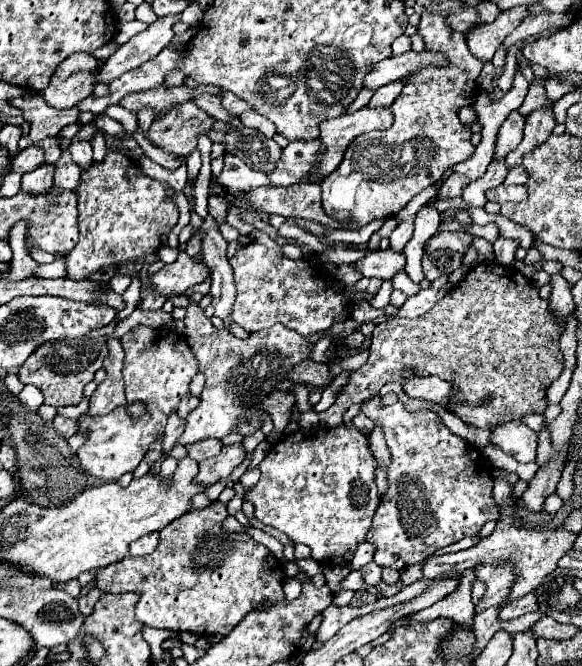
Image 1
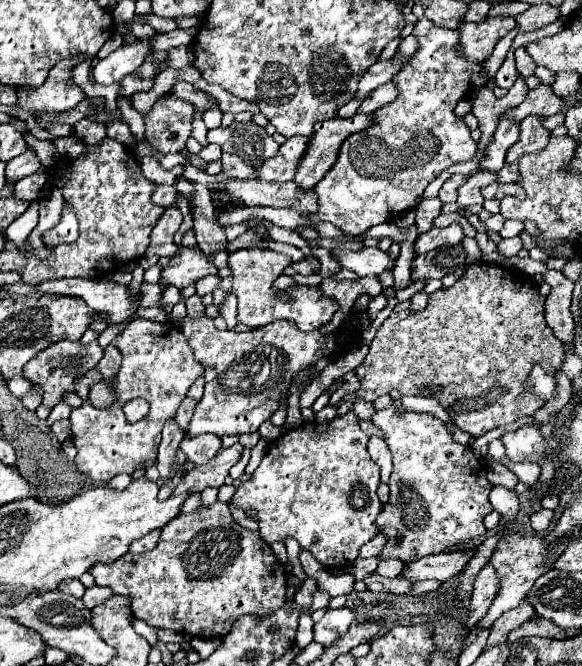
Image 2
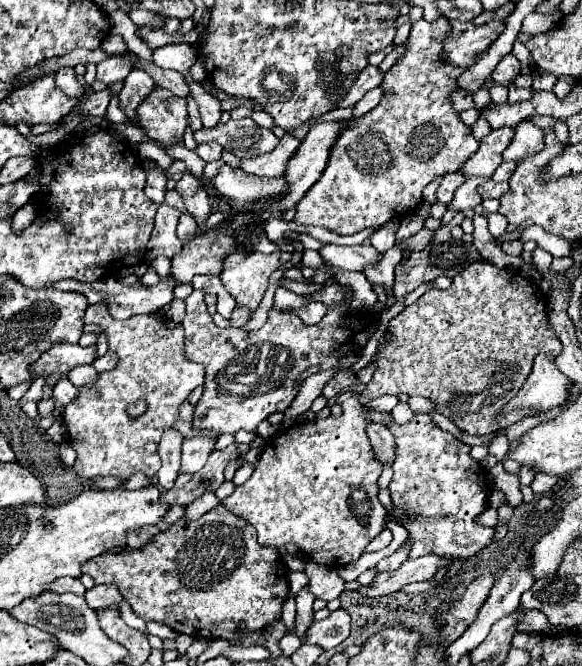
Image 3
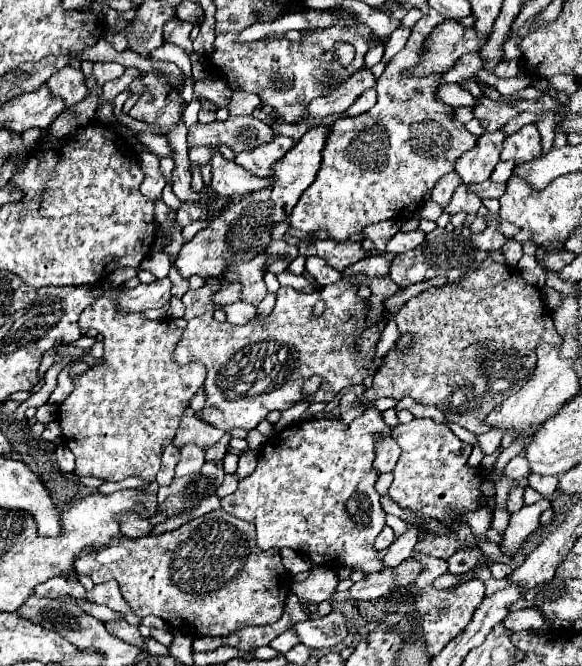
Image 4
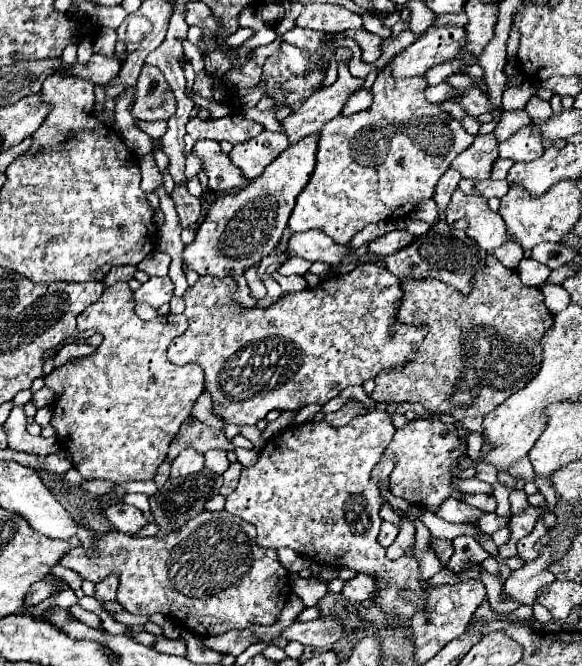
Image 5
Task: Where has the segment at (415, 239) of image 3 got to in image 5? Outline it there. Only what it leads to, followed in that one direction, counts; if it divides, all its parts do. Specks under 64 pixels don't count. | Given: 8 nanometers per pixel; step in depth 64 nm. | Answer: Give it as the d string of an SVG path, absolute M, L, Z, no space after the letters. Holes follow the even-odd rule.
M392 230L372 242L368 242L368 254L376 254L376 256L388 256L394 250L400 250L404 246L408 246L414 240L412 234L408 232L400 232L400 230Z

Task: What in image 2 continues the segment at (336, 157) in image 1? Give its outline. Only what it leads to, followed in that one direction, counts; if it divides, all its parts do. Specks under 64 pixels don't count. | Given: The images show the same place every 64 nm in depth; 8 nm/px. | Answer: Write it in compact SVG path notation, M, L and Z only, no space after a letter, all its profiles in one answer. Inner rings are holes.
M354 114L352 118L330 118L316 122L314 134L310 136L310 146L298 162L298 170L294 174L294 182L302 186L302 190L312 190L320 178L332 168L336 162L336 154L340 144L354 132L370 126L370 114Z

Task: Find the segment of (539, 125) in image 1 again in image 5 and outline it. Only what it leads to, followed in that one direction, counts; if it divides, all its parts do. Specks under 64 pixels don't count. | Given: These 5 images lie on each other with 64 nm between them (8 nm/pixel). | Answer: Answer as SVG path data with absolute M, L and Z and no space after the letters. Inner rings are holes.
M534 126L520 128L514 136L500 142L500 158L510 158L514 162L530 162L542 156L544 142Z

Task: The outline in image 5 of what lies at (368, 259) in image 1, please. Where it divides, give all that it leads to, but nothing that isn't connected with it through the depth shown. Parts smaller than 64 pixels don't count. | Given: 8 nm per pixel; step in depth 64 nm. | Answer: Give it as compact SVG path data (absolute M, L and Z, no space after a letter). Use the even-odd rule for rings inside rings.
M308 230L308 232L294 232L288 240L286 252L288 258L304 258L310 262L326 262L330 266L338 266L340 260L348 254L346 246L336 246L336 242L322 234L322 230Z

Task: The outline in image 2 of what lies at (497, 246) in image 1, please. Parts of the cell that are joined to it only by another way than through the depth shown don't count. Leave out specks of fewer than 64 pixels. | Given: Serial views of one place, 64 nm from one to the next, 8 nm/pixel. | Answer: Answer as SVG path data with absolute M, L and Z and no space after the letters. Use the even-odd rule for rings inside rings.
M518 236L508 238L508 240L502 240L498 244L498 250L500 250L502 256L516 256L522 250L522 240Z

